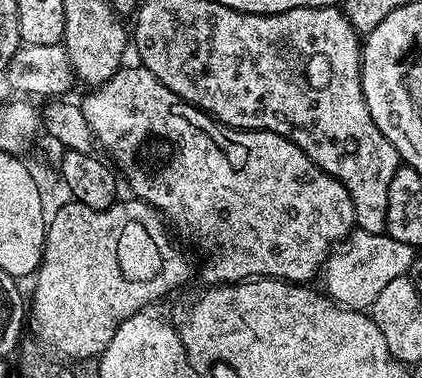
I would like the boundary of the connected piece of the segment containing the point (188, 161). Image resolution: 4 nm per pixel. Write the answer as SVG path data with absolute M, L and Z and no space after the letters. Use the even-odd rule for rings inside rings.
M132 63L131 66L129 65L130 64L128 64L126 67L121 67L120 69L118 69L115 72L115 74L113 74L112 77L106 83L104 83L104 85L94 86L94 88L92 88L90 92L88 92L91 94L89 94L88 97L85 98L84 100L82 99L81 106L83 108L85 122L91 128L92 135L94 137L94 140L97 142L98 148L100 149L101 147L103 149L107 149L108 154L106 153L106 156L110 158L110 160L114 162L116 166L118 166L118 168L121 170L121 173L122 173L121 168L123 168L124 174L122 173L122 176L125 178L125 181L126 181L125 176L127 176L127 181L129 184L131 184L132 191L135 192L132 194L134 194L134 196L138 198L138 200L148 201L155 209L160 210L164 218L166 218L166 220L170 222L170 224L174 226L174 228L176 225L176 227L179 228L180 231L183 232L185 236L192 237L192 239L195 240L196 243L199 244L201 248L203 248L203 253L205 256L207 256L207 258L205 258L203 261L203 277L205 280L207 280L206 284L208 286L214 287L217 285L225 285L232 281L242 281L244 279L250 279L253 277L277 277L281 281L289 281L292 283L310 282L312 280L310 277L313 276L314 273L316 276L316 274L318 274L320 270L322 270L323 266L327 264L327 258L331 256L335 246L338 245L340 241L350 237L353 230L356 228L355 212L353 211L353 199L349 195L349 191L345 188L345 186L339 180L337 180L336 177L325 172L321 167L317 165L317 163L313 163L313 159L309 159L309 155L305 155L305 151L303 151L301 147L297 147L294 143L291 142L291 140L289 140L288 137L282 137L280 133L265 133L263 132L262 129L230 129L228 125L219 124L219 122L216 121L215 118L210 115L200 116L201 118L199 121L200 126L194 125L194 123L191 122L190 119L187 117L191 117L193 115L196 116L197 110L195 106L191 105L187 101L182 101L178 95L176 95L173 91L169 89L169 87L165 87L165 83L161 83L158 79L156 79L156 77L153 75L153 71L149 71L148 69L143 68L143 66L138 63ZM150 141L171 141L172 147L175 148L175 150L173 150L172 153L168 155L167 162L165 162L164 165L157 166L156 169L146 169L146 167L143 165L135 165L135 160L138 159L139 152L141 152L142 149L145 148L146 145L150 143Z

